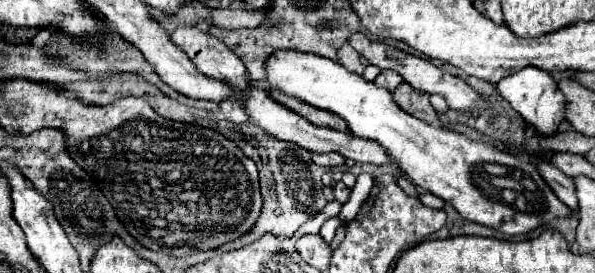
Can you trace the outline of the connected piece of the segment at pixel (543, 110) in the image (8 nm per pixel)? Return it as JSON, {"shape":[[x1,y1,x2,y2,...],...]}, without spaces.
{"shape":[[525,67,525,69,501,79,501,83,497,83,497,89,511,103,511,107,523,117,523,121,533,125,539,133,551,135,561,129,561,123,565,121,565,113,563,113,565,97,559,91,557,83,549,71,541,71,537,67]]}

